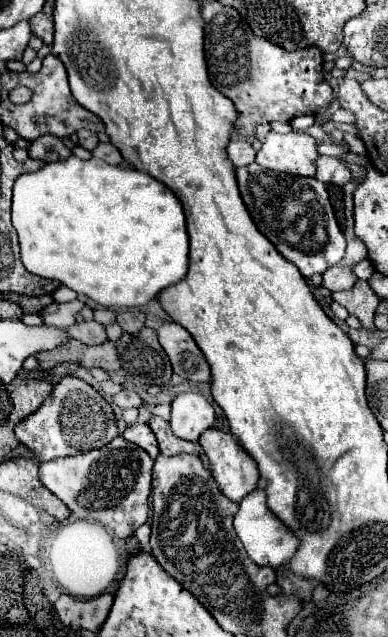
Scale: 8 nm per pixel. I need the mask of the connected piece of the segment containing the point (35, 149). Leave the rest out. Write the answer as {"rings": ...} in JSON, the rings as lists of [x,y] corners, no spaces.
{"rings":[[[40,136],[32,142],[28,154],[30,154],[30,158],[38,158],[38,160],[44,160],[44,162],[58,162],[58,160],[66,160],[72,152],[64,146],[62,138]]]}

